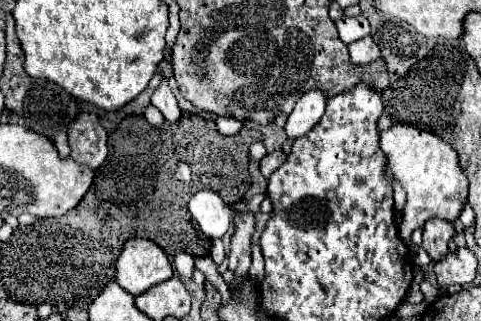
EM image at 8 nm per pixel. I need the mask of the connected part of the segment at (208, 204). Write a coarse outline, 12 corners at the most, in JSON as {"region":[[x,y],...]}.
{"region":[[197,191],[189,211],[210,239],[235,215],[215,191]]}

